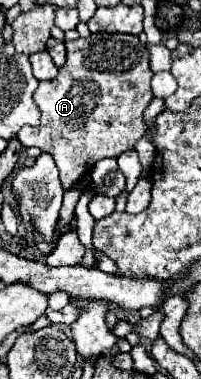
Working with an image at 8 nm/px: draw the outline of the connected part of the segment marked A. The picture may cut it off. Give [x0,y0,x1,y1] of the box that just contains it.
[17,34,151,188]

